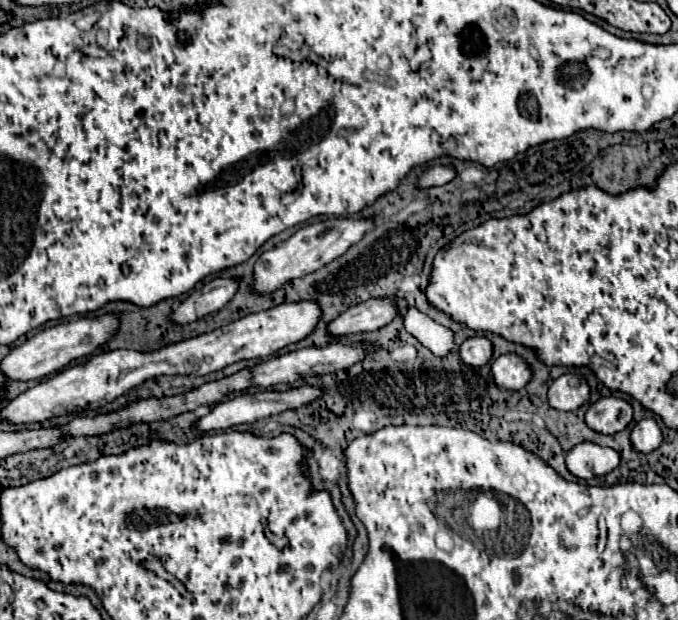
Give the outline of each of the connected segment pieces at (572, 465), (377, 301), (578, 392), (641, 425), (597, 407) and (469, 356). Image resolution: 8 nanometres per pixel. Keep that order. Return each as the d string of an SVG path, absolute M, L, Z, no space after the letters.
M582 442L566 454L566 468L580 480L604 476L620 462L620 454L612 448L602 448L592 442Z
M372 298L368 302L350 306L338 318L328 324L330 336L348 336L356 332L372 332L386 326L396 314L396 302L392 298Z
M564 374L548 388L548 404L560 412L576 410L588 402L590 388L580 374Z
M644 418L630 432L630 442L640 454L648 454L662 444L662 432L654 418Z
M614 396L600 398L584 414L584 422L594 432L600 432L600 434L616 434L624 430L630 424L630 420L632 420L630 404Z
M474 336L468 338L460 344L458 348L458 356L466 366L474 366L480 368L486 362L490 362L492 358L492 344L484 338L484 336Z

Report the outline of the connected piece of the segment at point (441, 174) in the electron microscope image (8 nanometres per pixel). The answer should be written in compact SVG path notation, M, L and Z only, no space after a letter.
M436 164L418 176L418 188L424 190L424 188L432 188L432 186L444 186L444 184L452 182L454 178L456 178L456 168Z

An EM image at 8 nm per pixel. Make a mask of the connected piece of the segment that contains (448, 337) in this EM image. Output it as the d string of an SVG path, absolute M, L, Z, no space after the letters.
M408 306L402 318L404 328L426 348L430 348L436 356L444 356L454 348L454 334L448 328L430 320L426 314L418 312L414 306Z

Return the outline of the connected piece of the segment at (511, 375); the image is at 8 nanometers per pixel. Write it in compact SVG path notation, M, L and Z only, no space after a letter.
M504 354L496 358L492 362L490 374L496 386L502 386L502 390L512 390L512 392L526 386L532 378L530 368L516 354Z

